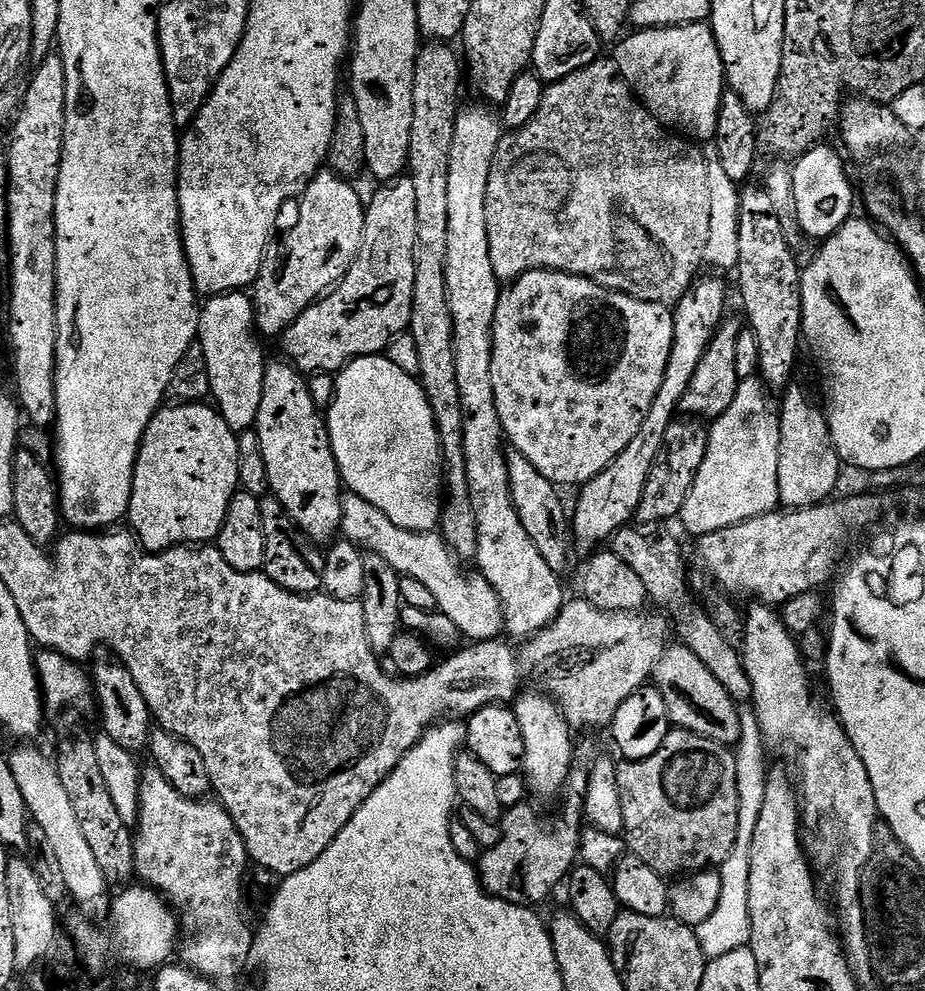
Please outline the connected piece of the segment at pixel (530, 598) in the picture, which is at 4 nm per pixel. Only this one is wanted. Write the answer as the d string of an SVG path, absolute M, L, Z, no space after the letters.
M468 108L456 113L456 125L454 126L454 146L450 146L450 179L448 180L448 213L450 213L450 234L446 242L446 290L448 291L448 301L450 302L450 314L454 322L454 366L458 370L458 394L462 402L462 418L464 419L464 457L466 458L466 482L468 483L468 497L474 506L474 518L476 519L476 529L478 530L478 546L474 563L477 564L479 575L486 577L490 582L490 586L494 586L494 590L500 599L500 605L504 607L504 622L506 625L507 635L512 636L528 636L524 638L535 638L539 636L543 628L548 628L559 617L561 610L564 609L566 603L566 595L564 596L564 588L561 577L554 574L554 570L550 570L550 566L546 566L546 558L542 558L542 554L538 554L538 546L534 546L534 542L530 542L530 534L526 530L526 526L522 522L522 518L518 518L518 510L514 506L514 498L510 490L510 474L508 473L508 457L506 455L506 437L504 427L498 418L498 406L494 402L494 378L490 378L490 362L492 361L492 327L494 326L494 314L498 310L498 302L500 301L500 293L502 291L502 282L494 274L494 266L490 262L490 234L486 234L486 186L490 182L490 166L494 166L494 154L498 150L498 142L502 135L502 124L499 119L496 120L487 112L489 109L484 108Z

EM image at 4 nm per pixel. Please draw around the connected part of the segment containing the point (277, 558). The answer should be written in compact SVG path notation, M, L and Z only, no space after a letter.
M274 495L261 499L262 530L266 534L266 558L263 573L269 576L279 588L293 592L299 596L310 596L319 593L324 586L324 557L325 553L313 544L286 514L286 506L278 502Z

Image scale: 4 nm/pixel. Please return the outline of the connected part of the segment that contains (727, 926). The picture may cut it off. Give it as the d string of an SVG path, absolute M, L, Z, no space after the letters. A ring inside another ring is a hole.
M744 710L740 713L740 742L735 745L736 769L738 770L738 838L730 858L720 865L718 871L722 878L722 898L718 907L706 922L695 925L698 946L708 960L722 958L730 950L746 948L752 942L752 923L750 922L750 842L754 842L754 826L758 826L758 814L762 814L762 802L766 798L766 782L770 773L768 759L770 753L760 733L760 723L755 711Z

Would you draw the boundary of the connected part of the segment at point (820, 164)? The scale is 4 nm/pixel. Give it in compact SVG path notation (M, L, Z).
M817 146L810 149L805 156L799 157L795 161L796 166L791 169L794 182L794 195L797 202L796 221L800 231L810 241L823 242L828 237L833 236L844 223L853 215L852 203L857 203L858 196L852 193L852 184L848 181L848 172L844 169L844 164L840 161L840 156L832 148Z

